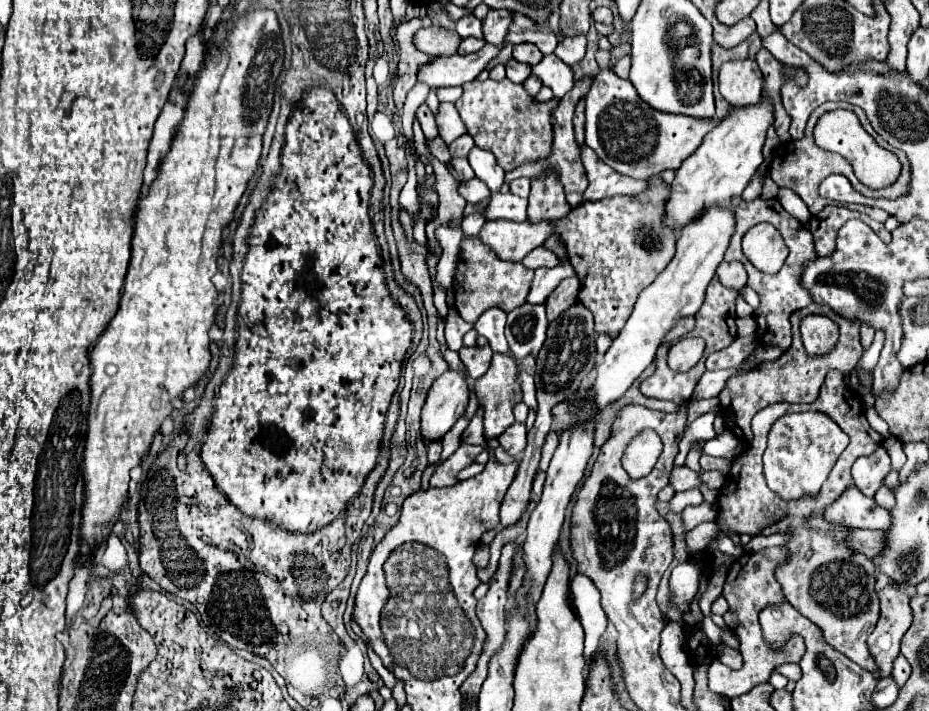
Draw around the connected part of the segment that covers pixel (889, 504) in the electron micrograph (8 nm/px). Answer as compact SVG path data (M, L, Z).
M879 488L875 492L875 502L881 506L881 508L893 508L893 494L889 488Z

